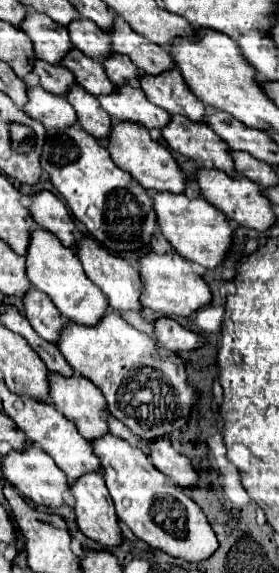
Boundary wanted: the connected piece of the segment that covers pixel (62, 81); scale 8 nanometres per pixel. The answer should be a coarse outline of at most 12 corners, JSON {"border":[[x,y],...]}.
{"border":[[34,60],[32,72],[46,90],[58,96],[74,84],[60,64]]}

